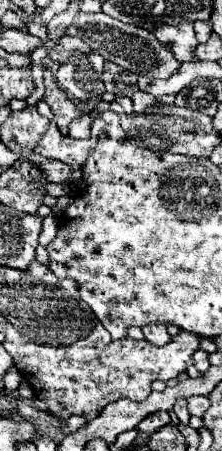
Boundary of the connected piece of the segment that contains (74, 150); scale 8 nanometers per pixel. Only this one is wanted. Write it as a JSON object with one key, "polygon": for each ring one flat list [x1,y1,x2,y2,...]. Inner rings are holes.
{"polygon":[[51,122,49,131,45,133,45,139,37,147,37,153,49,159,59,159,71,167,81,167,87,161,87,153,93,145,97,145,97,135,91,135,85,141,77,141,71,139,69,135,61,135,56,123]]}

